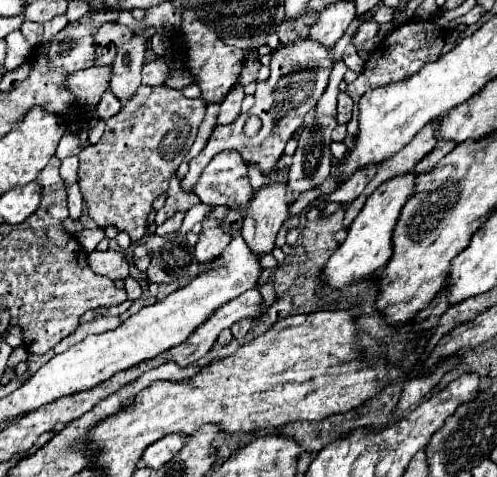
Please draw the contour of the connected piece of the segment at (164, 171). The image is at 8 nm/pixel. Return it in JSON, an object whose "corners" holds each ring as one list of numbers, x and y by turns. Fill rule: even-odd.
{"corners":[[140,85,136,95,106,121,102,139,96,145,84,147,78,155,80,193,86,205,90,205,90,217,98,227,116,225,124,229,132,241,140,241,146,235,152,201,168,189,170,175,178,169,196,139,204,111,204,99,186,99,172,87],[132,125,140,125,134,137]]}

